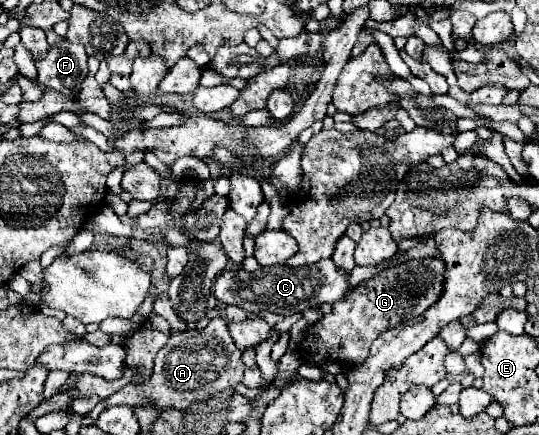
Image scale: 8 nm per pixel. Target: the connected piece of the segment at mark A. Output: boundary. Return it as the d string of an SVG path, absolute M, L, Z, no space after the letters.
M222 317L210 319L204 329L188 329L184 333L170 335L168 343L158 351L154 361L154 375L140 387L124 385L118 393L106 397L104 409L112 405L138 405L142 397L150 397L156 405L172 405L176 409L186 409L196 401L206 401L220 393L226 387L232 387L242 381L244 363L242 351L234 345L234 339L228 335L226 321Z

